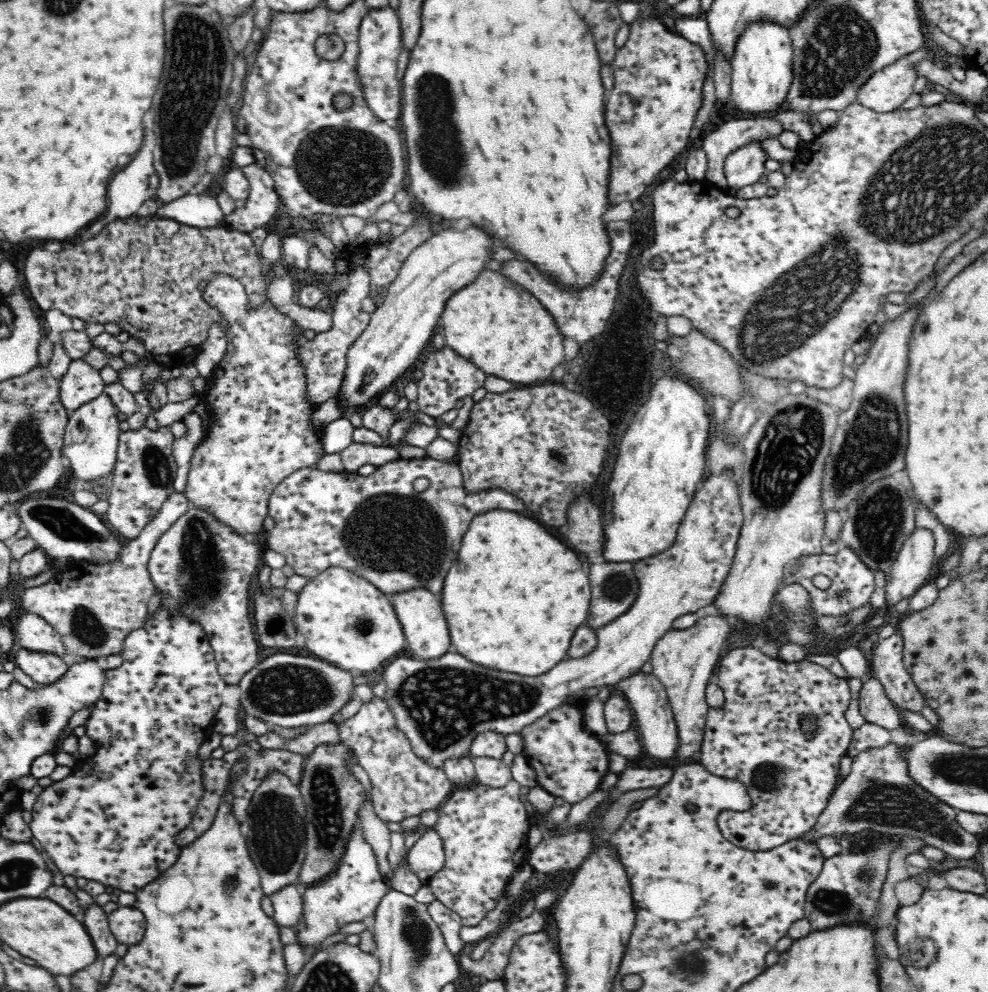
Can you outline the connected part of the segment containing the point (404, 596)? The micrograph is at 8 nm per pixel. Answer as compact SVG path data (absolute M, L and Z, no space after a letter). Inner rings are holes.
M422 587L392 595L389 599L400 624L403 626L402 630L409 651L416 659L424 661L440 659L450 650L450 632L448 632L448 624L446 624L439 597Z

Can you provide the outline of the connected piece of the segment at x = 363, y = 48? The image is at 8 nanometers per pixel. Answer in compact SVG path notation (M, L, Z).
M388 6L384 8L369 8L367 17L359 28L359 61L357 71L364 87L365 96L371 111L391 127L396 127L401 117L402 91L400 82L396 79L398 70L398 56L402 52L402 29L396 9Z

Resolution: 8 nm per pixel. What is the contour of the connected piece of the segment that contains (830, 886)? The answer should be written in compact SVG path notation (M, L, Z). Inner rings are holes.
M884 846L867 853L854 855L854 853L843 852L825 859L820 874L806 890L805 918L813 930L826 930L834 924L846 924L846 922L870 922L879 911L879 898L882 884L886 880L888 862L888 851ZM862 868L871 870L869 883L860 881L858 877L858 872Z

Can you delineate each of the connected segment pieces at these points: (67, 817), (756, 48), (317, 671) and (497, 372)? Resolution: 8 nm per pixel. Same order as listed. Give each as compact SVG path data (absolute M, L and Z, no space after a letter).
M161 604L153 614L148 614L145 623L140 628L136 628L125 638L121 652L123 663L118 668L108 669L105 672L102 694L98 702L93 704L88 720L82 724L85 735L94 744L94 754L86 757L86 767L72 772L62 781L53 782L44 788L31 810L32 823L29 828L34 838L41 844L41 848L48 852L48 856L54 860L55 866L64 875L87 878L89 881L99 882L105 887L117 888L127 894L136 894L137 890L152 883L178 860L183 847L176 842L177 836L194 820L198 804L206 792L204 771L202 771L204 759L199 756L199 750L207 737L214 732L213 718L222 706L222 691L227 685L220 676L213 654L214 649L211 647L202 625L186 616L185 612L181 612L179 606L171 608L171 606Z
M754 23L750 25L735 44L731 60L731 96L734 106L756 117L768 117L784 110L788 91L794 82L793 46L788 29L776 23Z
M277 652L260 661L241 678L241 706L247 716L262 719L270 725L292 728L329 723L350 700L358 698L353 681L355 675L355 672L314 656Z
M491 269L482 271L474 284L458 290L446 302L440 321L446 346L484 371L486 376L492 375L525 387L540 385L551 382L555 368L565 360L565 336L559 331L554 317L522 285Z

